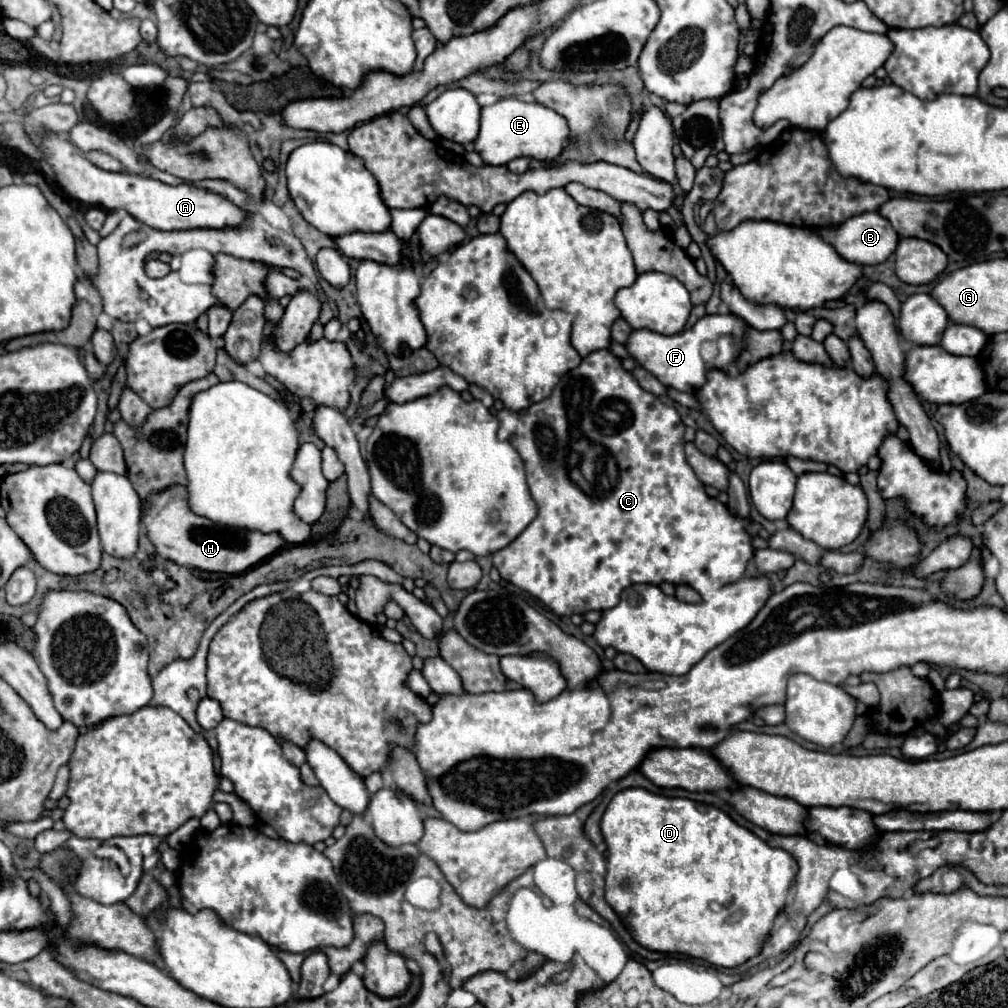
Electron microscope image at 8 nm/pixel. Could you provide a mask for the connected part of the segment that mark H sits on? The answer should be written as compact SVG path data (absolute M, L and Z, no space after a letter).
M170 485L158 493L152 493L142 505L144 505L142 525L156 553L164 559L170 559L190 569L238 575L258 565L258 561L264 561L268 555L276 553L280 547L286 545L282 537L278 537L278 533L264 535L248 529L222 527L206 517L198 517L190 513L190 507L186 505L184 485Z

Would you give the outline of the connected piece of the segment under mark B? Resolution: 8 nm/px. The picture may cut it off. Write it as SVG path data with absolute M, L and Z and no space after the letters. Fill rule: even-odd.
M860 213L846 219L838 227L818 227L814 229L814 233L818 233L824 241L828 241L838 251L840 257L858 265L884 263L898 245L898 235L894 233L890 221L886 221L880 213Z

